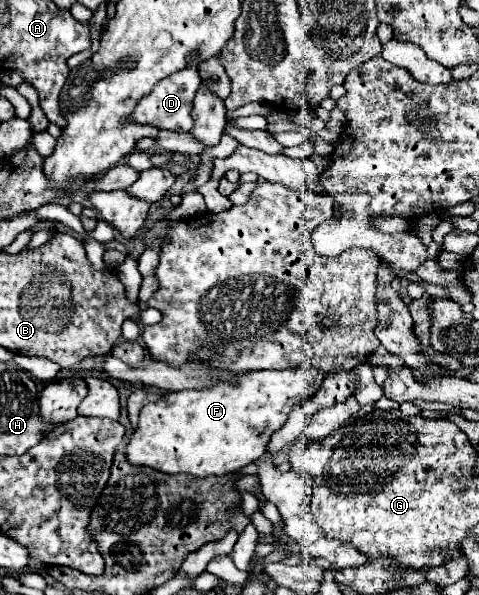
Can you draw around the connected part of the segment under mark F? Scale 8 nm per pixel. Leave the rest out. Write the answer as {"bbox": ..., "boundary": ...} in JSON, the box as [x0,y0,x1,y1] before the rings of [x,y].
{"bbox":[126,369,318,477],"boundary":[[[286,369],[248,371],[240,385],[168,393],[140,411],[138,429],[126,445],[126,459],[132,465],[152,467],[166,475],[210,477],[240,471],[264,455],[272,433],[288,421],[292,407],[308,395],[312,397],[318,387],[318,371]]]}

